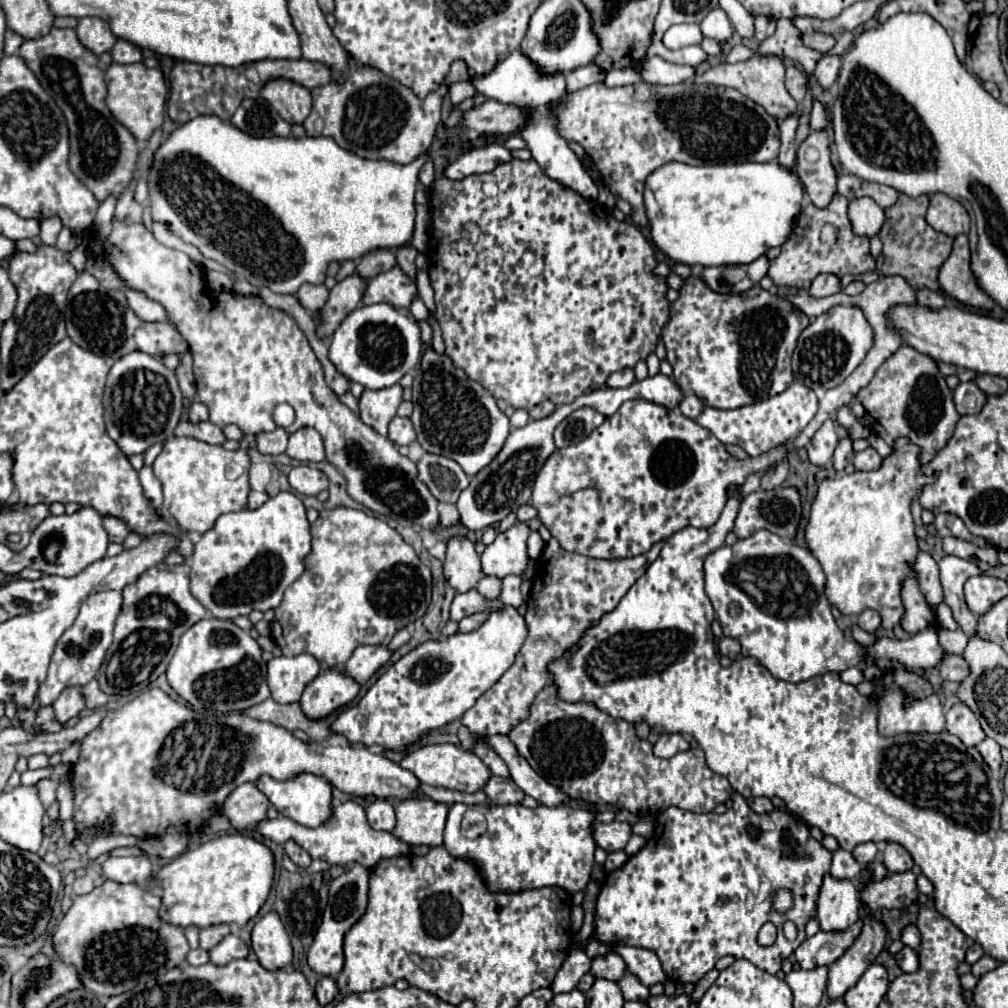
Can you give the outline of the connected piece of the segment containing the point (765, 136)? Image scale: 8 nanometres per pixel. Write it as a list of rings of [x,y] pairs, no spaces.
[[[691,81],[679,85],[627,85],[627,87],[605,87],[603,83],[589,85],[575,93],[567,93],[559,99],[551,113],[557,117],[557,131],[567,141],[577,141],[585,153],[593,159],[601,177],[613,195],[633,205],[633,221],[639,227],[649,227],[645,215],[643,191],[645,179],[661,165],[679,161],[691,165],[717,165],[717,163],[743,163],[743,161],[775,161],[779,155],[779,127],[761,105],[743,97],[735,89],[715,85],[695,85]]]

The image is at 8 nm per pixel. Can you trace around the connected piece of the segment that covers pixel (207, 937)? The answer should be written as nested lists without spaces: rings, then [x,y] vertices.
[[[213,925],[207,929],[201,929],[201,949],[209,951],[211,947],[215,947],[217,943],[221,943],[221,939],[225,939],[225,935],[229,935],[229,925]]]

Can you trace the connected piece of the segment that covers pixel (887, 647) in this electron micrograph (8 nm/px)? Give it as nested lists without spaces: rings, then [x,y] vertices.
[[[927,627],[925,631],[899,641],[899,639],[889,639],[889,637],[881,637],[871,649],[871,655],[875,655],[877,659],[893,659],[899,661],[903,667],[907,667],[909,671],[925,671],[925,669],[933,669],[941,663],[941,659],[947,655],[945,649],[939,643],[939,635],[935,629]]]

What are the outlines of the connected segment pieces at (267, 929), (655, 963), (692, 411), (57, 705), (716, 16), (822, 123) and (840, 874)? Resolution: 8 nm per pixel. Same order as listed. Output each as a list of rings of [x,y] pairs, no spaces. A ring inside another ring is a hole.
[[[271,909],[255,923],[251,939],[253,951],[265,969],[279,969],[291,963],[291,943],[275,909]]]
[[[611,947],[611,949],[623,957],[623,961],[627,963],[627,971],[637,975],[639,981],[645,983],[647,987],[667,981],[667,975],[663,973],[661,963],[653,951],[643,947]]]
[[[687,393],[683,397],[683,401],[679,403],[679,411],[689,419],[695,419],[701,413],[701,409],[703,409],[703,401],[699,397],[695,397],[693,393]]]
[[[67,687],[53,703],[53,715],[61,725],[65,725],[71,717],[77,717],[83,709],[85,709],[85,703],[79,687]]]
[[[713,9],[703,21],[701,21],[701,31],[705,37],[711,37],[719,43],[725,43],[733,35],[733,25],[727,19],[727,13],[723,9]]]
[[[813,97],[813,107],[811,107],[811,129],[817,131],[817,129],[823,129],[827,127],[827,115],[825,115],[825,109],[823,105]]]
[[[837,849],[833,851],[833,863],[831,863],[831,875],[835,879],[857,879],[861,873],[861,865],[855,861],[855,857],[845,851],[845,849]]]

